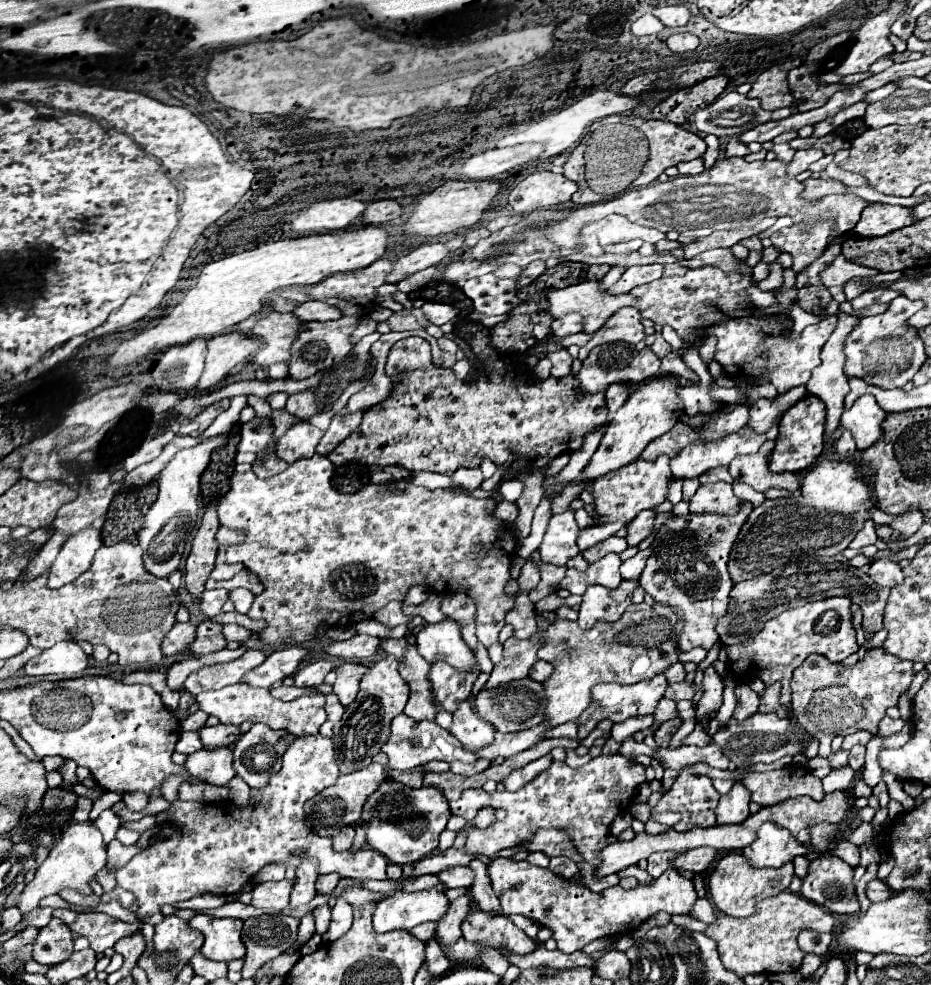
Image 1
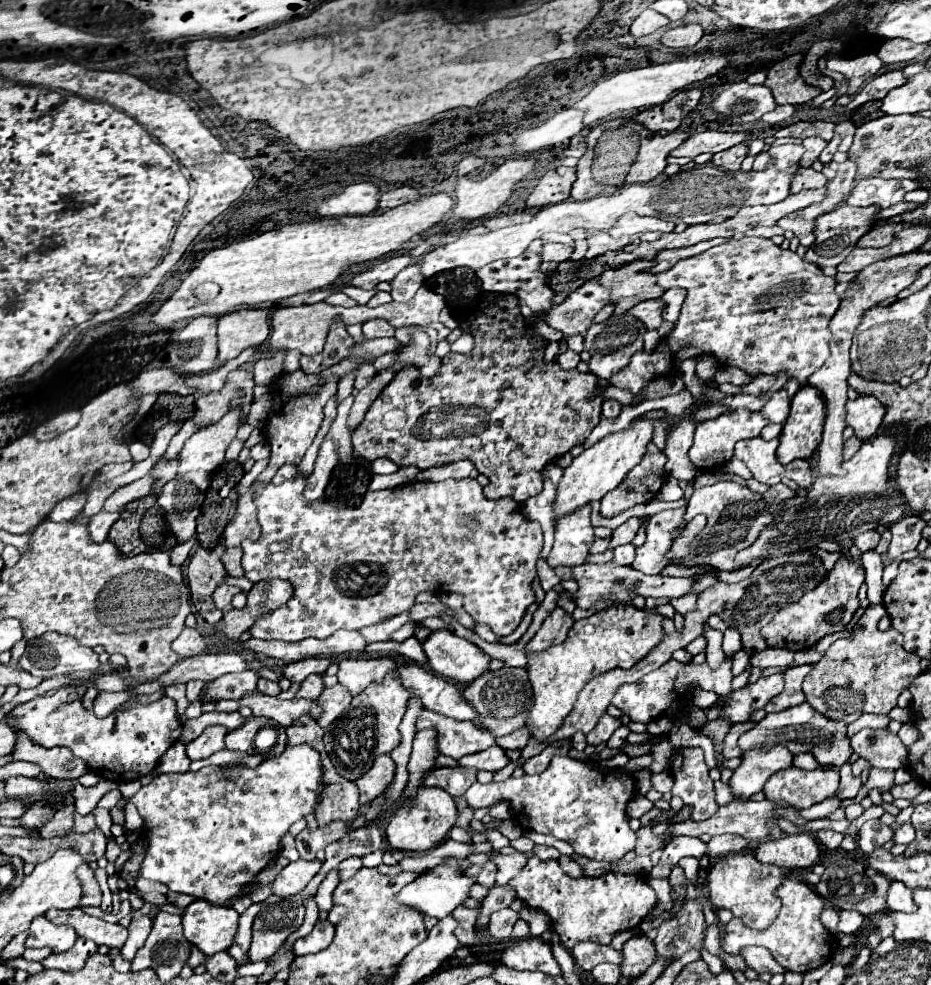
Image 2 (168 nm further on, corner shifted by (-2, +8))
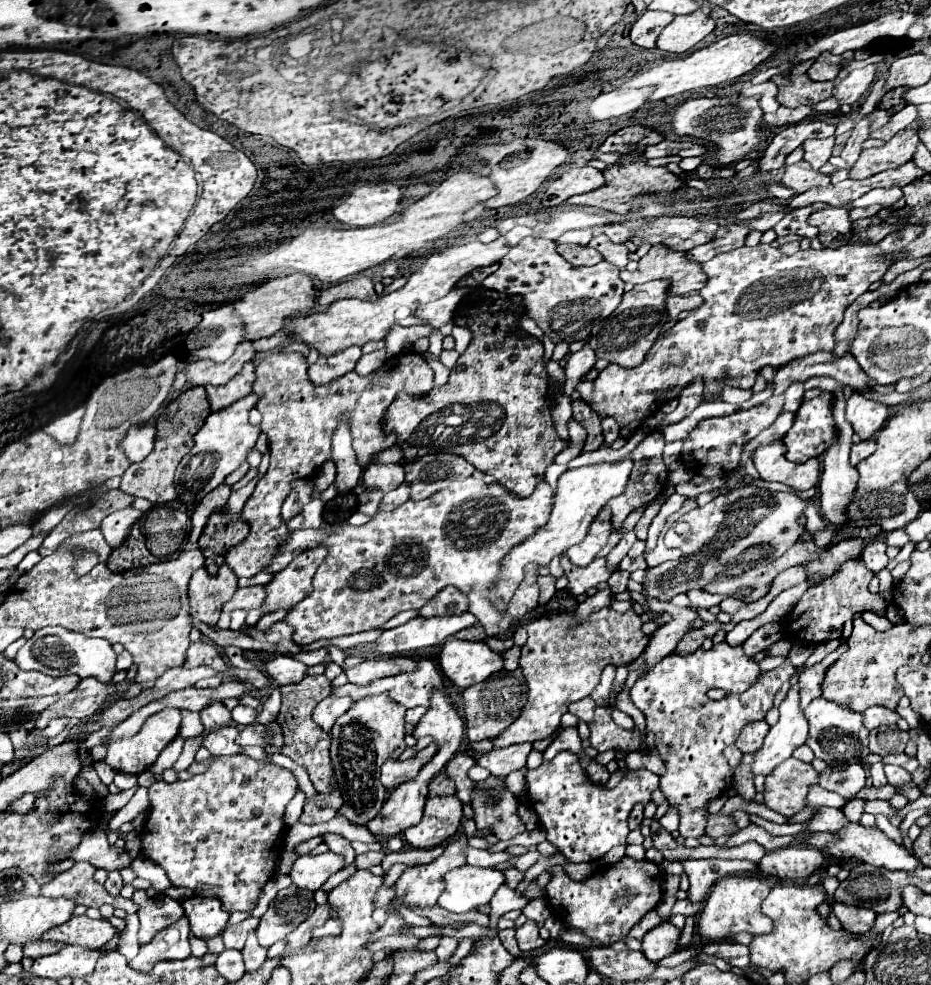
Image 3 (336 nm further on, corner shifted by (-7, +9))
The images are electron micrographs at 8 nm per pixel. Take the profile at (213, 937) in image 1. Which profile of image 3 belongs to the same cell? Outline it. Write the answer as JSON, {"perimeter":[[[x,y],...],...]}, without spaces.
{"perimeter":[[[189,897],[183,903],[185,915],[191,923],[191,933],[203,941],[219,937],[229,921],[229,913],[221,909],[219,899]]]}

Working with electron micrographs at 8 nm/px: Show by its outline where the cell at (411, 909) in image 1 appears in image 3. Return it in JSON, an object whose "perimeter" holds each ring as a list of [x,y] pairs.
{"perimeter":[[[471,865],[451,869],[443,875],[445,889],[437,905],[451,913],[467,913],[483,903],[489,903],[503,881],[505,877],[495,869],[481,869]]]}

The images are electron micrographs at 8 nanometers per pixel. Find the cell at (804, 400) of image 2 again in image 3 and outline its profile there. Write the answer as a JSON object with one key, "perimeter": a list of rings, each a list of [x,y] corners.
{"perimeter":[[[823,391],[815,397],[805,397],[795,413],[793,427],[783,437],[787,447],[787,459],[793,463],[805,463],[811,457],[821,455],[835,437],[835,421],[831,415],[833,393]]]}

